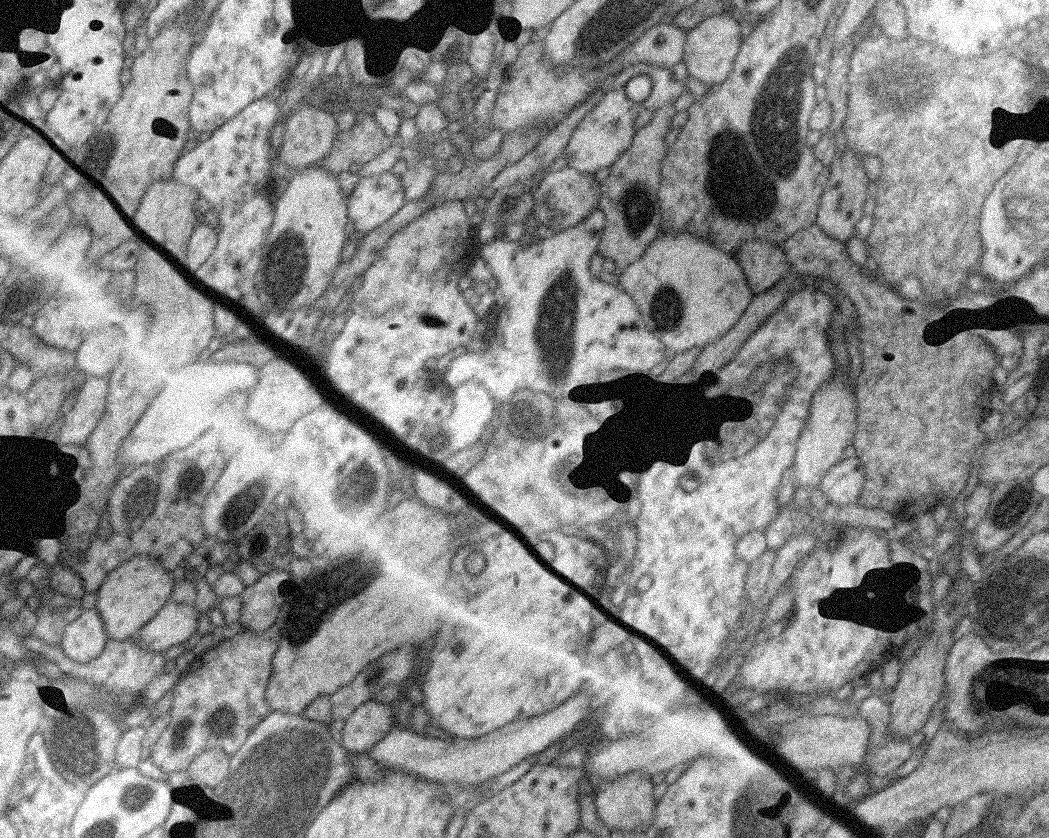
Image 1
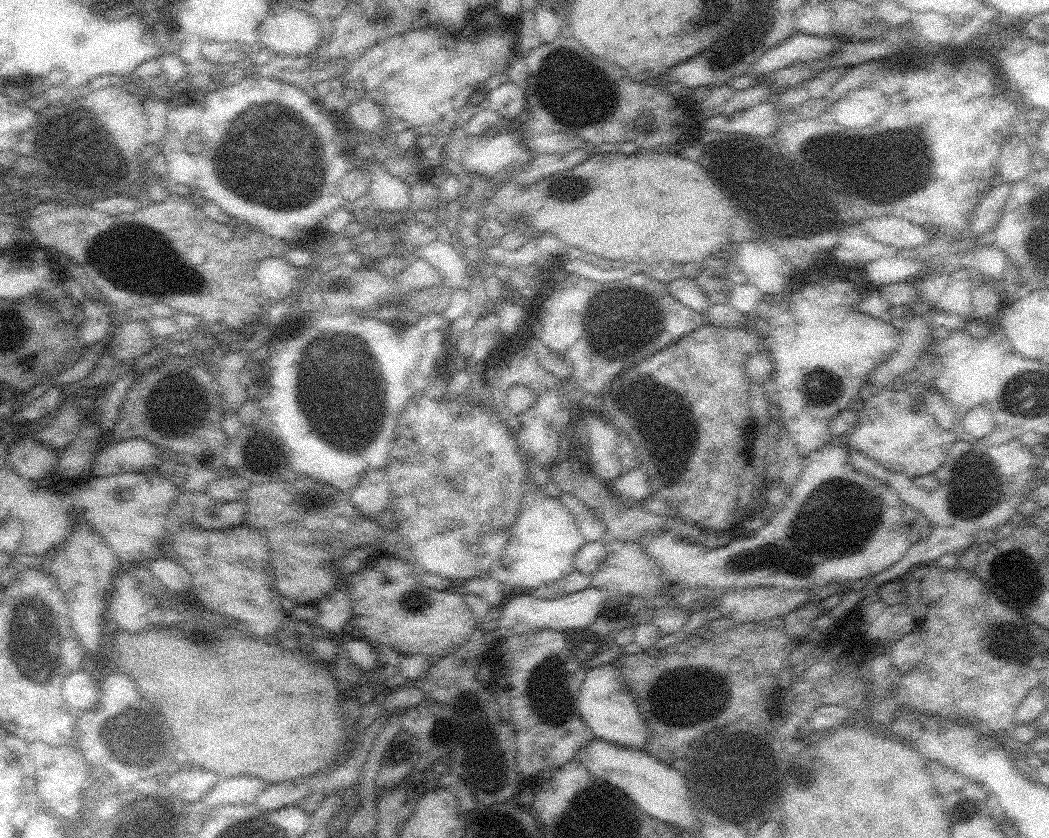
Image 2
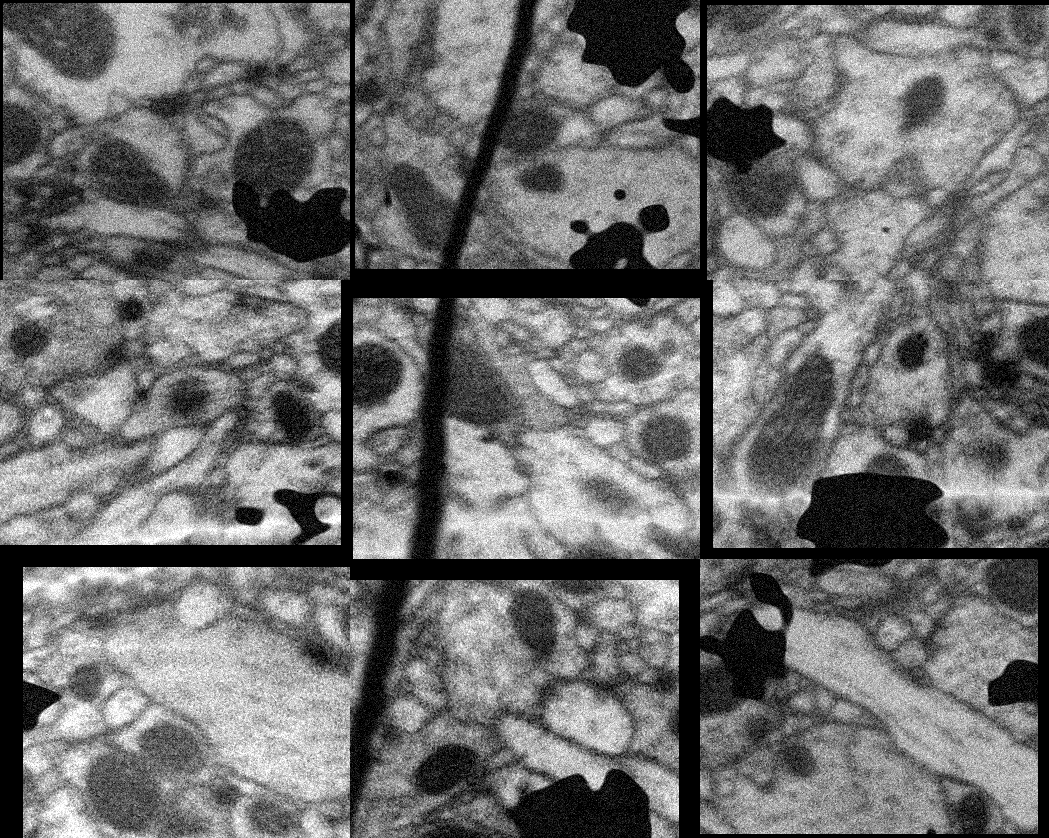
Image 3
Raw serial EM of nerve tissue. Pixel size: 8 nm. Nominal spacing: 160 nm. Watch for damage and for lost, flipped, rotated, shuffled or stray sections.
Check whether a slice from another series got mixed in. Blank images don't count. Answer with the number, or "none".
1

